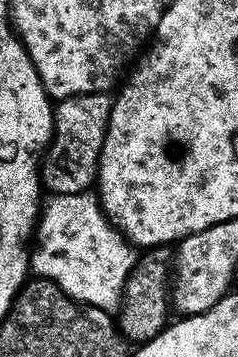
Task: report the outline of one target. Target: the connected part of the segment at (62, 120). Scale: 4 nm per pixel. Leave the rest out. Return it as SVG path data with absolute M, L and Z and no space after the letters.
M90 92L70 96L54 105L51 142L41 156L41 184L48 193L57 196L77 194L88 191L96 183L111 102L112 97L106 92Z

